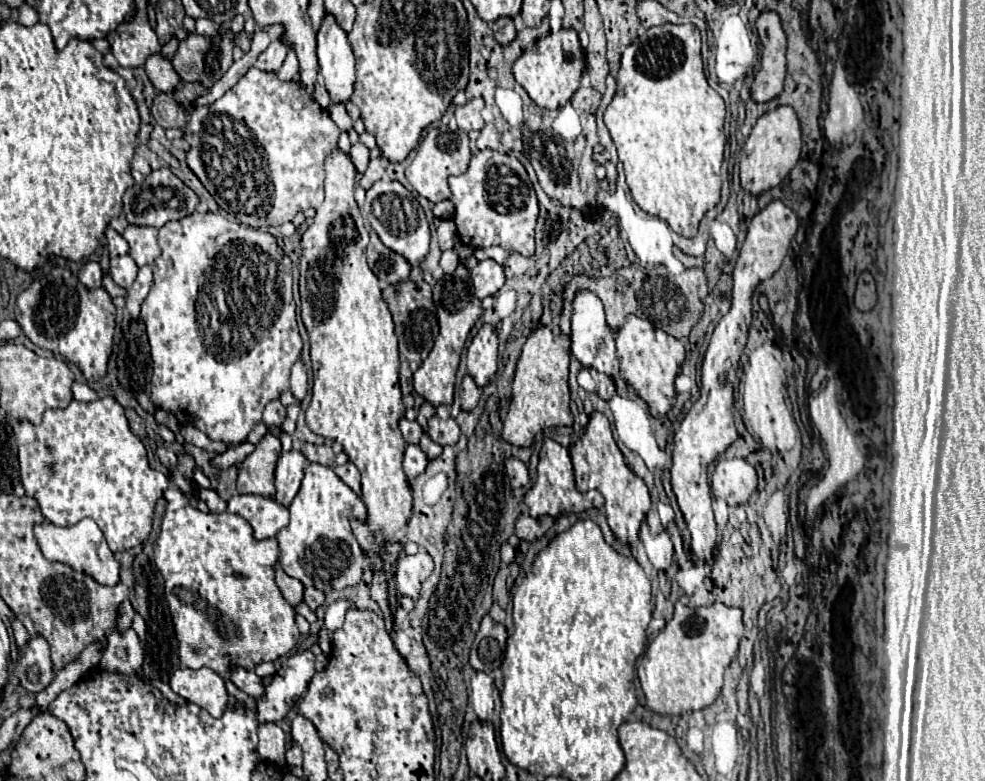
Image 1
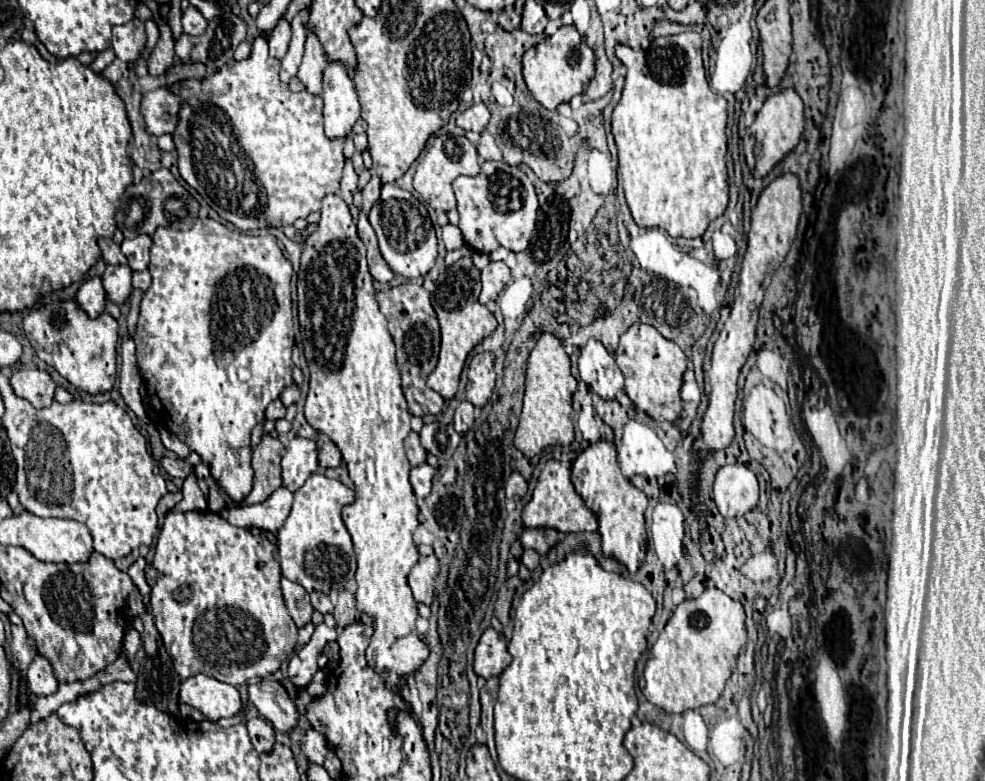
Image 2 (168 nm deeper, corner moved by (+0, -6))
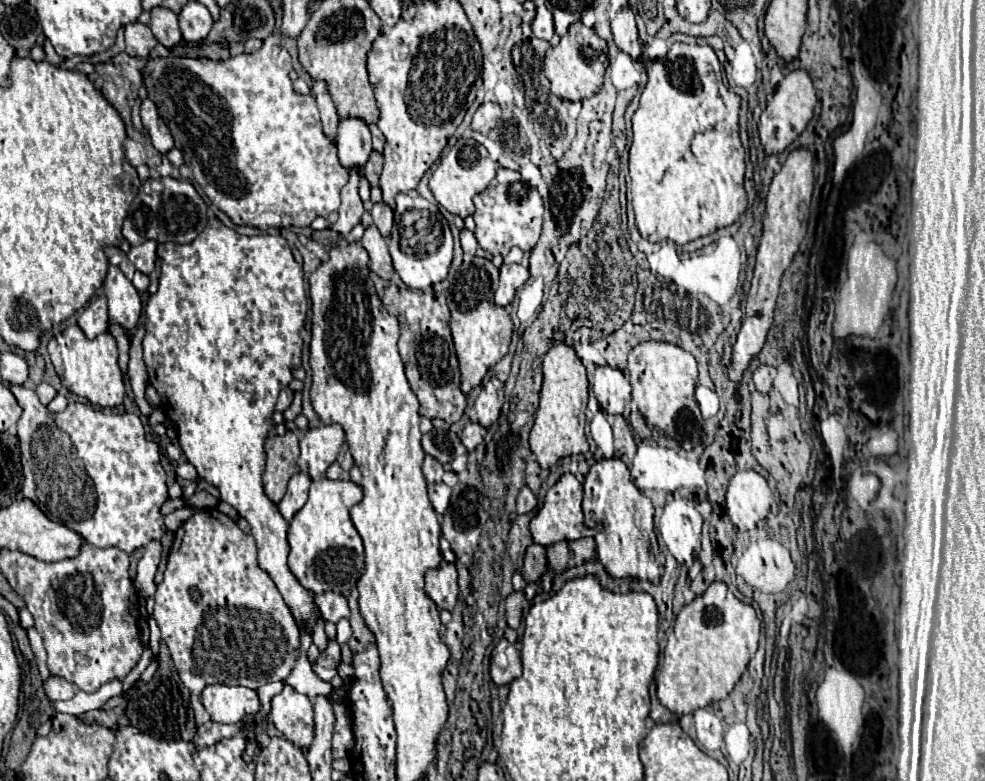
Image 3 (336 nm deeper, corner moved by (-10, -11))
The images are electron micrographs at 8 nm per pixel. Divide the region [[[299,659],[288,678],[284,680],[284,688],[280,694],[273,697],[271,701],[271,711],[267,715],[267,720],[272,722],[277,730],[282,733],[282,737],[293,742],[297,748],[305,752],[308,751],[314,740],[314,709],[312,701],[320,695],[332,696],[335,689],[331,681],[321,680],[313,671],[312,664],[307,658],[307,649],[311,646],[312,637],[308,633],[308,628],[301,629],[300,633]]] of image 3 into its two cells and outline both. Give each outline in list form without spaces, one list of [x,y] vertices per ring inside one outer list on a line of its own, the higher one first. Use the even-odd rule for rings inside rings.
[[[308,628],[301,629],[300,642],[299,659],[291,674],[284,680],[284,684],[293,687],[301,694],[305,694],[312,701],[320,695],[332,696],[335,689],[331,685],[331,681],[321,680],[313,671],[312,664],[309,663],[307,658],[307,649],[312,643],[312,637],[308,633]]]
[[[284,684],[280,694],[273,697],[268,721],[272,722],[282,737],[297,748],[308,751],[314,740],[314,709],[312,700],[293,687]]]

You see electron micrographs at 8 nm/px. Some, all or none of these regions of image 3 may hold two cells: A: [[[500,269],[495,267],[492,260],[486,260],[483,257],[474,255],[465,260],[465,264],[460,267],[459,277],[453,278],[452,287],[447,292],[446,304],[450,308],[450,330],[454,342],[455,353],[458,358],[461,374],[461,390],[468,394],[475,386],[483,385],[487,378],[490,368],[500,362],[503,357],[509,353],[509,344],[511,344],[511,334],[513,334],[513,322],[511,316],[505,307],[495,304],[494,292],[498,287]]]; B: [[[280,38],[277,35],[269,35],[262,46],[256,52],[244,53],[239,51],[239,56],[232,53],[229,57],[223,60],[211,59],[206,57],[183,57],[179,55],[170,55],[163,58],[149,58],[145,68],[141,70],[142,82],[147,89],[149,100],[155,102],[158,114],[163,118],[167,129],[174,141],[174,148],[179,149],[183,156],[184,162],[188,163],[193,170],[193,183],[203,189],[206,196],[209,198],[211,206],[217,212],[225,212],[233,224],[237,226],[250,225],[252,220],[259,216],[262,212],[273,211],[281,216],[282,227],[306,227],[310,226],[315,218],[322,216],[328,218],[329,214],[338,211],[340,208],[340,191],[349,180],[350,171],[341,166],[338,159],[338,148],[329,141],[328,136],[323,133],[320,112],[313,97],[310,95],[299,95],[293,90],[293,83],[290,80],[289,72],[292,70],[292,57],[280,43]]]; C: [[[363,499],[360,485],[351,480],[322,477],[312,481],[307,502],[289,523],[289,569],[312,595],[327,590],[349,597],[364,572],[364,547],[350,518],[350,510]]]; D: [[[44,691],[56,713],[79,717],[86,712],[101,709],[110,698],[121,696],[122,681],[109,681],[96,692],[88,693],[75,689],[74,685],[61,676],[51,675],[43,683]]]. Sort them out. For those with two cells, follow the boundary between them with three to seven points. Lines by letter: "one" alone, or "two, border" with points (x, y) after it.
A: one
B: one
C: one
D: two, border (76, 690), (68, 699), (59, 699), (52, 702)

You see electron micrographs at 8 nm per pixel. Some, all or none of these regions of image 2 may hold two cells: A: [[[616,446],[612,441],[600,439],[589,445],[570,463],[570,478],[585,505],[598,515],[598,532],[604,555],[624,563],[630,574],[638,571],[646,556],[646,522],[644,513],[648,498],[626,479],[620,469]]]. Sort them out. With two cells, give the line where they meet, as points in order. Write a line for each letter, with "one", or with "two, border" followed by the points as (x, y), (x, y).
A: one

